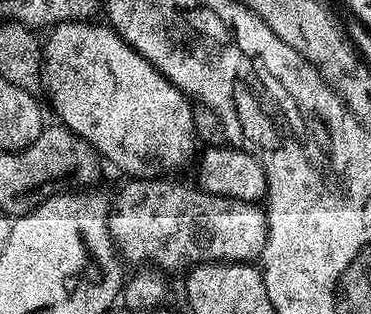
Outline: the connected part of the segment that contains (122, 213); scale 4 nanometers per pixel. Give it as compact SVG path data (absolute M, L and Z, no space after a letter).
M139 175L131 181L119 193L119 198L113 201L114 212L110 214L111 236L115 238L118 252L121 254L122 260L127 261L143 261L139 263L150 263L152 266L158 267L163 271L169 269L183 269L194 267L200 263L247 263L252 259L262 258L263 248L267 242L267 210L258 204L250 201L237 201L228 204L224 198L214 197L211 193L204 193L202 189L194 184L182 185L179 181L162 181L164 178L159 175Z

